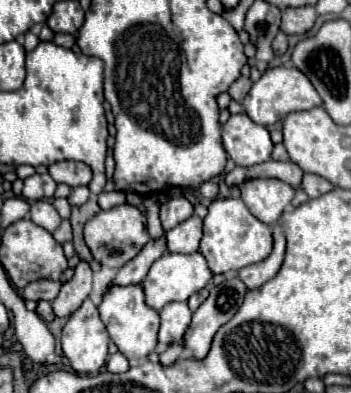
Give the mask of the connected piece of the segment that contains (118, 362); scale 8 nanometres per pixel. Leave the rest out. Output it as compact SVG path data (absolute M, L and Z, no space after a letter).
M115 352L107 360L107 372L125 372L129 368L127 358L121 352Z

